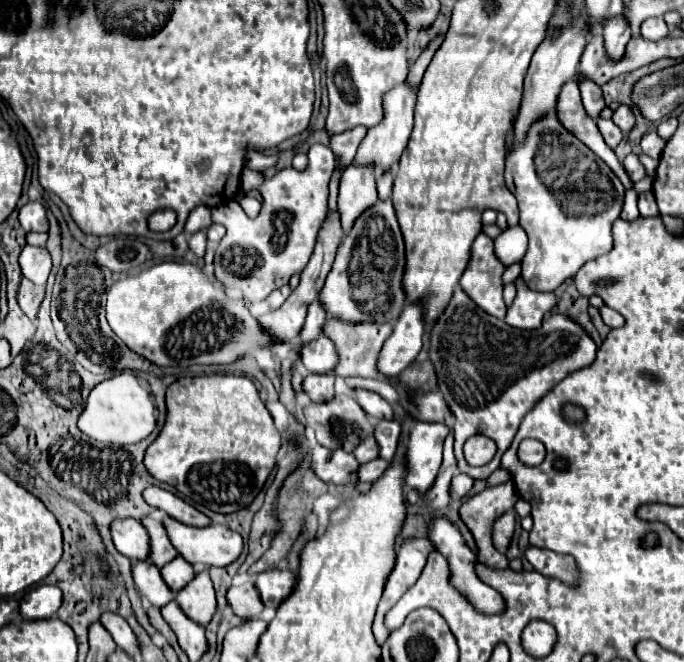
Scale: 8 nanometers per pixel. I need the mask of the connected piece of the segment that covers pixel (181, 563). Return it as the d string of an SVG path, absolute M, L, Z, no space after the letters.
M176 557L170 563L166 563L162 569L162 579L166 581L166 585L176 593L180 591L188 581L192 581L194 575L194 567L184 559L184 557Z

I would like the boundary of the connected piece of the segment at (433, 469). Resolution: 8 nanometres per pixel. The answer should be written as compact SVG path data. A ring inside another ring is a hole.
M416 421L410 439L408 439L408 475L406 485L416 487L420 493L432 487L438 467L442 463L442 443L450 433L448 425L444 423L426 423Z

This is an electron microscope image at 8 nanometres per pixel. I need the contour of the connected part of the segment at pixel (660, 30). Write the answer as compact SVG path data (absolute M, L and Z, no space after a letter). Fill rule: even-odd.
M652 17L652 19L646 19L642 25L640 25L640 35L648 41L658 41L662 39L664 35L668 33L668 27L664 23L662 17Z

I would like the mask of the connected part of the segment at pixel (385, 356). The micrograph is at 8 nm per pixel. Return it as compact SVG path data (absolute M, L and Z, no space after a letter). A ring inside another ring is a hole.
M406 303L398 323L394 325L394 333L384 341L376 367L388 379L398 377L422 351L424 343L424 319L420 307L414 303Z

